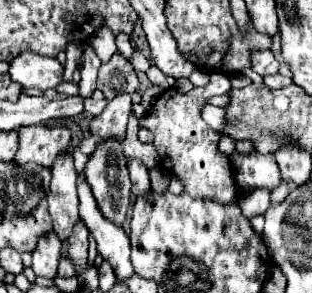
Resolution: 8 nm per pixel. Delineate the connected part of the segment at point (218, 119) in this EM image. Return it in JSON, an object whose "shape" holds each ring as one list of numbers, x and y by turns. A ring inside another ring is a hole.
{"shape":[[208,104,208,106,204,108,204,120,206,120,214,130,218,130,218,132,224,132,224,130,228,128,228,116,226,116,226,112,224,112,222,108,218,108,218,106]]}

